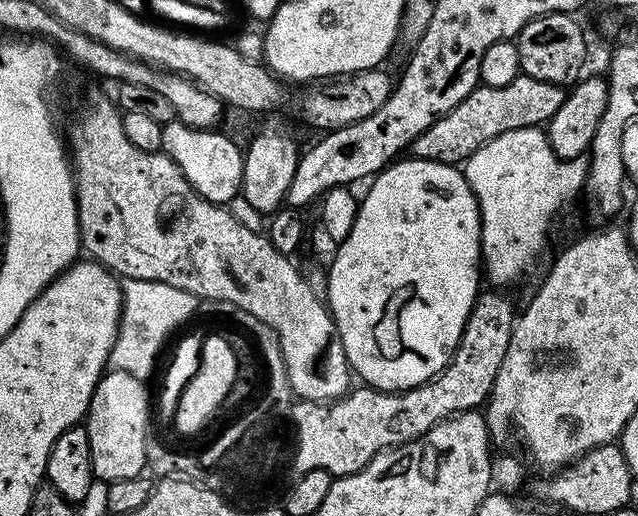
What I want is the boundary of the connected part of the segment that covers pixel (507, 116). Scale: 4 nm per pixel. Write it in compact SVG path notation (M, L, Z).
M521 74L508 86L479 86L472 94L468 94L468 98L464 98L464 102L460 102L460 106L456 106L456 110L432 122L432 126L428 126L420 138L410 143L409 151L420 160L435 160L441 164L458 166L476 154L476 150L492 142L492 138L508 130L549 125L564 101L566 92L559 85L540 82Z

